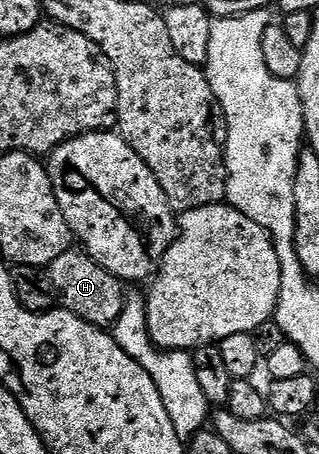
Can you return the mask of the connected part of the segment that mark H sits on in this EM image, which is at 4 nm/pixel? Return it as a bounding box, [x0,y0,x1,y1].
[46,250,125,330]

